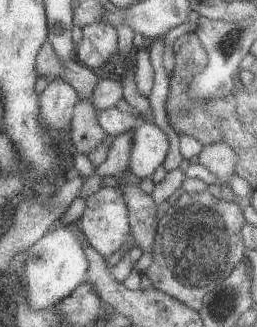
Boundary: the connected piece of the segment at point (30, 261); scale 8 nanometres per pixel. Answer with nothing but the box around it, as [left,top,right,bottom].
[23,224,89,311]

